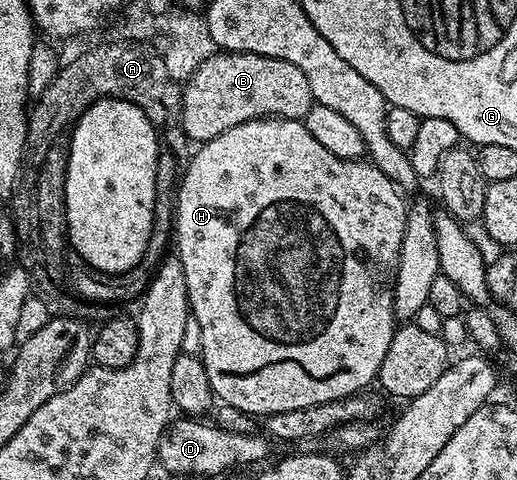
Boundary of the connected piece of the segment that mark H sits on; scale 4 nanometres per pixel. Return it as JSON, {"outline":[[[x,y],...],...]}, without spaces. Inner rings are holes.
{"outline":[[[260,117],[257,121],[238,123],[238,127],[222,131],[222,135],[203,142],[197,149],[200,150],[193,155],[188,170],[185,173],[183,170],[182,180],[174,193],[174,249],[186,275],[190,316],[198,321],[202,331],[199,358],[204,362],[213,394],[242,412],[267,415],[343,401],[367,390],[364,388],[379,378],[382,359],[386,359],[386,347],[390,347],[390,339],[398,328],[392,306],[392,288],[409,211],[409,206],[400,198],[401,190],[367,159],[343,161],[338,155],[330,155],[330,151],[306,131],[303,120]]]}

